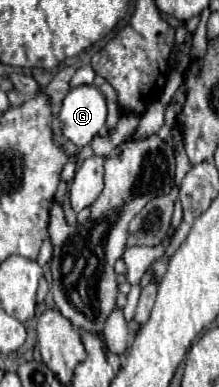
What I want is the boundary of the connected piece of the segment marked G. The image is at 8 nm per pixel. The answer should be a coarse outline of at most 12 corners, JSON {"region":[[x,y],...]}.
{"region":[[74,87],[58,119],[64,137],[84,147],[104,127],[106,97]]}

